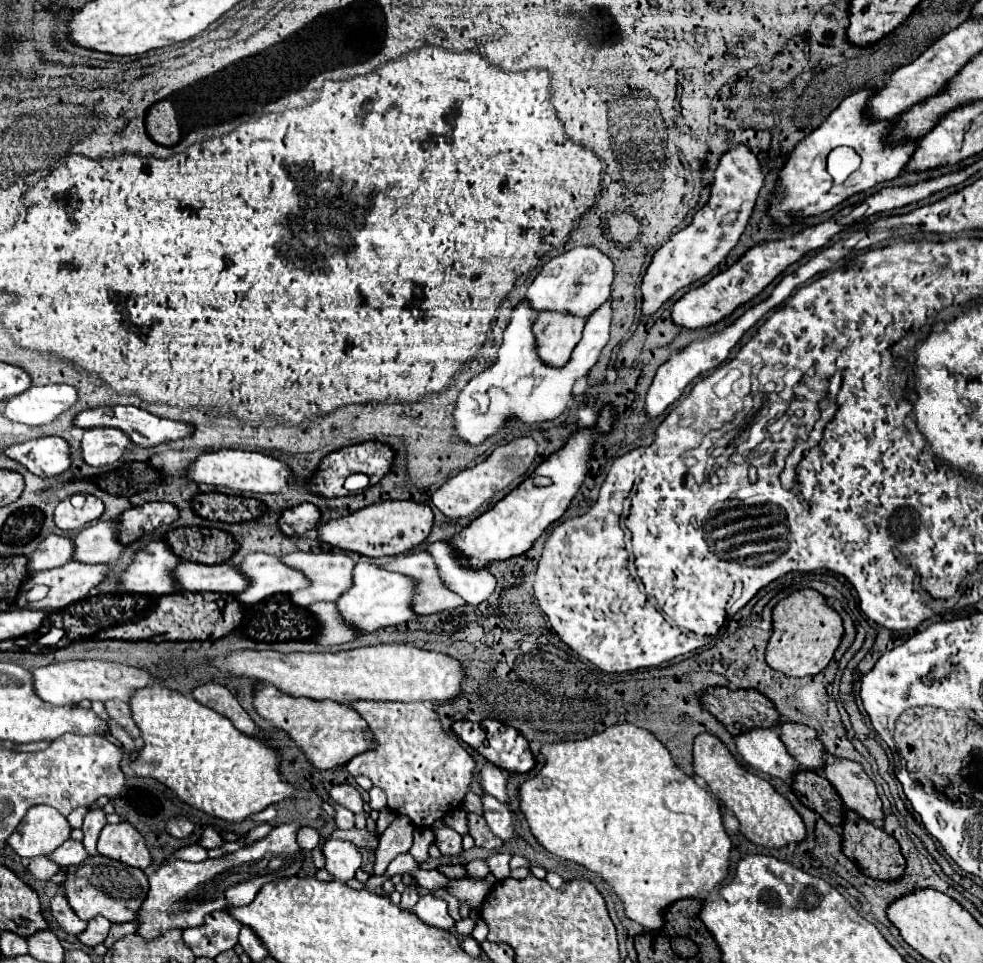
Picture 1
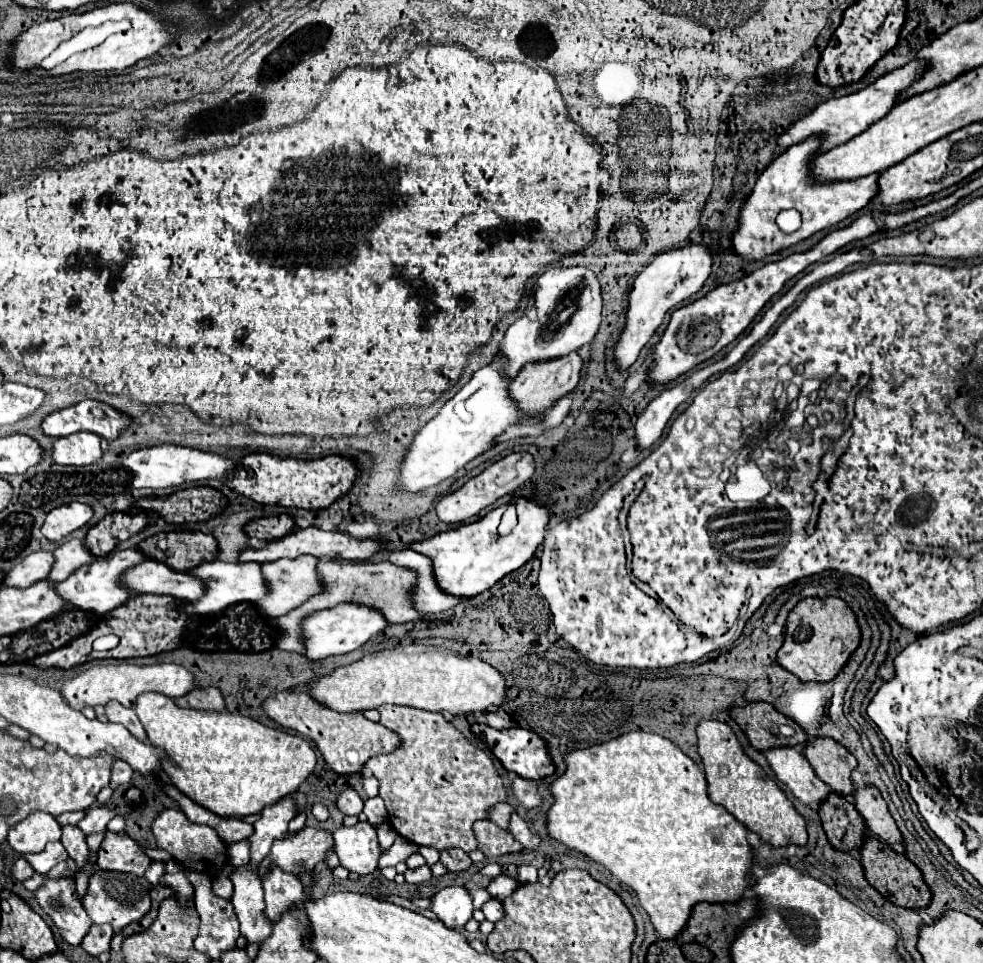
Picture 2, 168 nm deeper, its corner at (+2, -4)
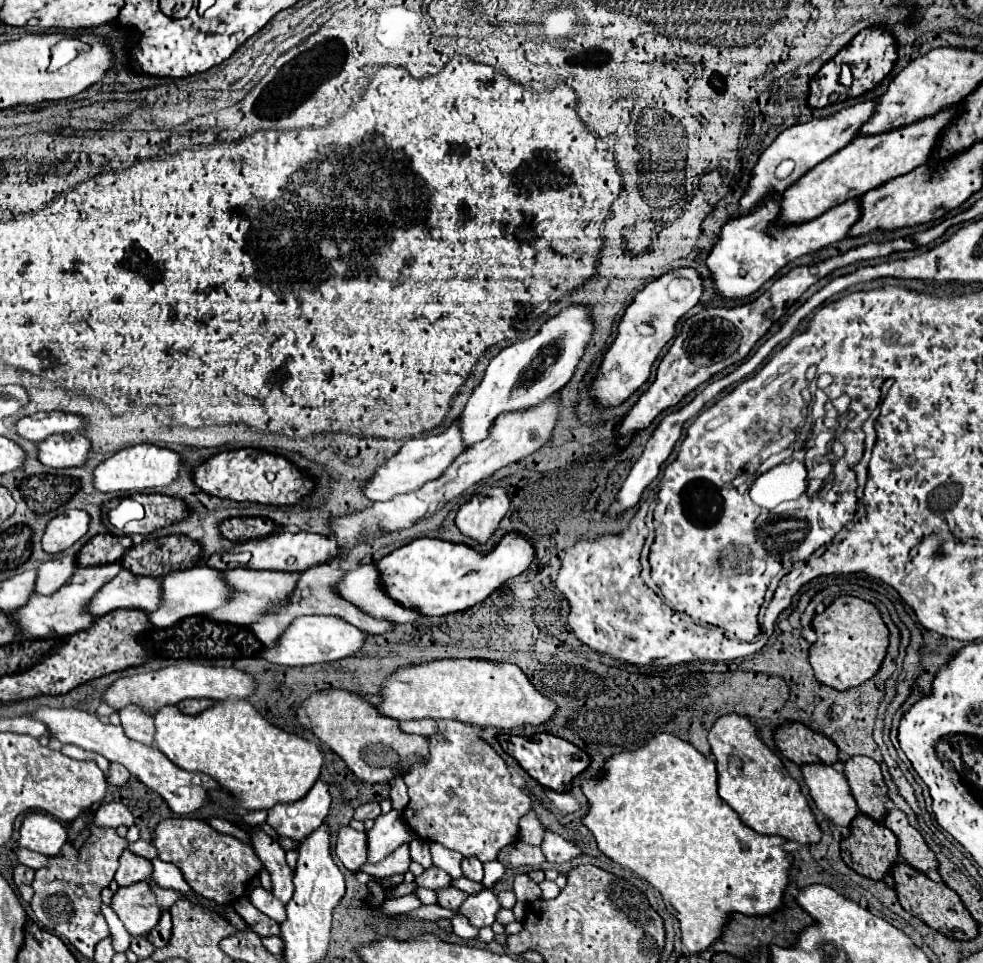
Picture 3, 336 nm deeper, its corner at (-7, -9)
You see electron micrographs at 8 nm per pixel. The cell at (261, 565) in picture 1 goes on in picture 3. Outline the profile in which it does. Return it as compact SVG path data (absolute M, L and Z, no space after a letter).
M194 566L188 570L170 572L160 578L160 588L162 588L160 606L148 614L148 622L156 628L168 628L172 626L172 622L178 622L180 618L204 614L208 610L214 610L216 606L224 606L224 602L228 602L232 594L228 584L222 582L222 572L212 570L208 566Z

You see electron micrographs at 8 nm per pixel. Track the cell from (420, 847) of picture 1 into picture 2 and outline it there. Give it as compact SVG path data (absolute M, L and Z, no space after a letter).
M427 865L419 867L419 869L407 869L405 871L405 881L407 883L423 883L423 881L429 881L433 875L431 875L431 869Z

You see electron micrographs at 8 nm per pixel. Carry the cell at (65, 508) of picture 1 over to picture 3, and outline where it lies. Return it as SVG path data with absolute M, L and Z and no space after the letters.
M66 510L64 514L58 514L46 524L42 536L42 550L46 554L64 552L88 532L88 522L90 518L88 514L84 514L84 510Z

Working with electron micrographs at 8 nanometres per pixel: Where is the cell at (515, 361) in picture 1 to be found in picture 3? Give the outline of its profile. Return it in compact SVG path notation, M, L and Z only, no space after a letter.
M456 422L444 432L436 436L420 436L420 438L410 438L402 444L402 448L390 456L382 466L376 468L374 476L366 480L362 486L362 494L368 500L388 500L396 494L406 494L408 490L420 488L424 482L438 478L450 464L452 458L460 456L464 452L464 446L460 446L460 430L456 430Z

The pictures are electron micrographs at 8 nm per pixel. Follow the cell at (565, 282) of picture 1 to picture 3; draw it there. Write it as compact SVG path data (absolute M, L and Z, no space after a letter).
M584 304L566 306L558 316L542 324L540 332L530 340L514 342L500 350L488 364L482 382L474 388L466 408L460 414L460 434L464 448L488 438L494 420L504 412L524 412L556 394L574 374L588 340L592 338L590 308Z

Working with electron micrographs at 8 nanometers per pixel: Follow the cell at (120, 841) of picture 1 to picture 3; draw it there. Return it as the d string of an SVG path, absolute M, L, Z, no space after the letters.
M126 850L120 856L120 868L116 872L116 882L118 886L130 886L134 882L140 880L148 880L152 876L152 864L146 858L140 858L136 854L132 854L130 850Z

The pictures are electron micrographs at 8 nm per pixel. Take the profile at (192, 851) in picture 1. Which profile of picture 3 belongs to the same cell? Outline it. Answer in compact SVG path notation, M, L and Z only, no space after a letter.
M138 840L138 842L130 844L130 846L128 846L128 850L132 850L134 854L138 854L138 856L142 856L142 858L148 858L148 860L156 858L156 848L154 848L152 844L144 842L144 840Z

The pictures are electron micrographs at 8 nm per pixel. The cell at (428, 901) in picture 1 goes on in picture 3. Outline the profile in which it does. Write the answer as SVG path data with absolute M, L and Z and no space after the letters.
M484 890L480 894L468 896L468 900L460 906L460 912L476 928L490 926L496 920L498 910L500 910L500 900L498 900L498 896L492 890Z

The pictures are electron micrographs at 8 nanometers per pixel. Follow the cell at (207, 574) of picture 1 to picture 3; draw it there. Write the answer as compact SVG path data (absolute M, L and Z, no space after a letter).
M122 570L114 580L104 584L100 592L88 602L86 612L94 618L108 614L116 608L126 610L156 610L160 604L160 578L142 578Z

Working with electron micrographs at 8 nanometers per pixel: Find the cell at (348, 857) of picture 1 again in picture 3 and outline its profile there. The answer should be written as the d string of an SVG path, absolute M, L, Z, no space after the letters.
M400 810L380 814L374 828L368 830L368 862L380 862L398 846L410 844L416 838L416 832L410 830L408 824L404 824Z

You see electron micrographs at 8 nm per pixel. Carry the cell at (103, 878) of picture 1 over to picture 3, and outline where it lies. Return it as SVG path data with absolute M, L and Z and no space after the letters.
M136 882L120 888L112 898L112 910L124 922L132 938L148 934L160 920L160 908L148 882Z

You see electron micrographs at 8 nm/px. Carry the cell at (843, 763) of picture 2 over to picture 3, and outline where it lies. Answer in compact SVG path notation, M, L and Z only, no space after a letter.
M854 756L844 762L844 774L852 786L852 796L856 798L860 812L882 824L888 812L886 802L890 798L880 764L866 756Z

